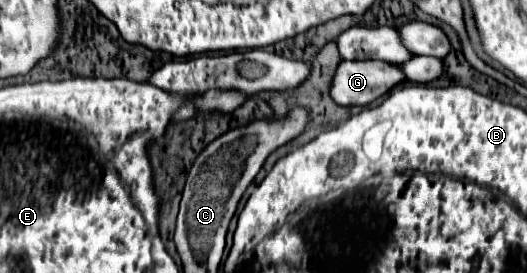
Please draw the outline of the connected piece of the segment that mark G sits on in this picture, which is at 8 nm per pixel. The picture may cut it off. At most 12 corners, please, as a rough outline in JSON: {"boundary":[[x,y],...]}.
{"boundary":[[343,60],[341,106],[367,106],[403,80],[397,64]]}

